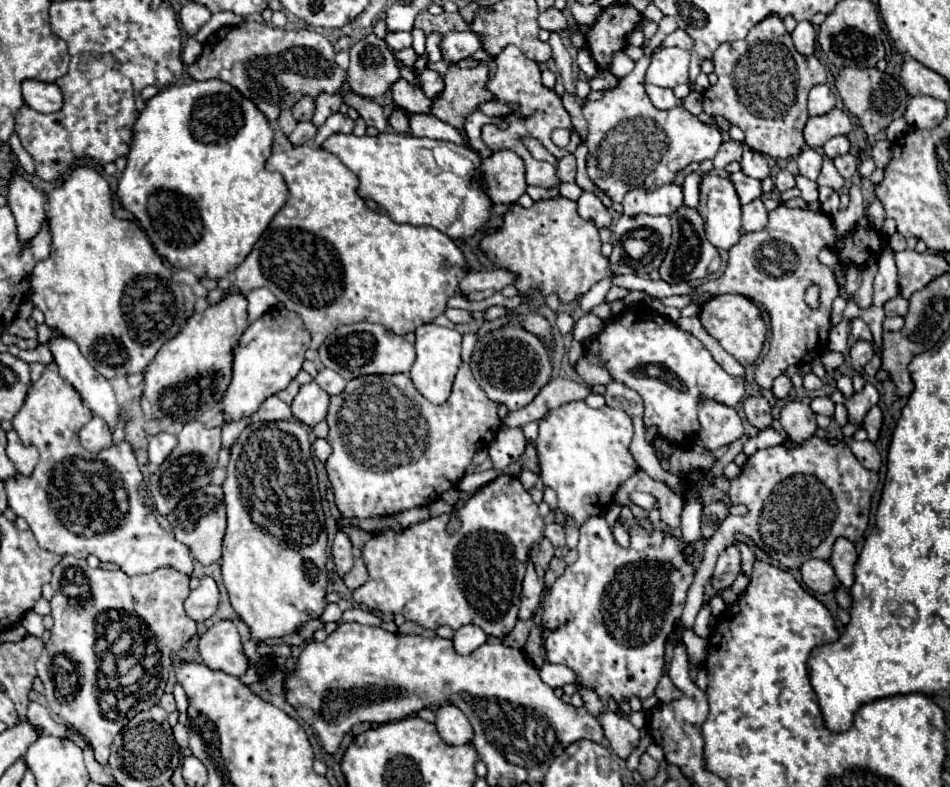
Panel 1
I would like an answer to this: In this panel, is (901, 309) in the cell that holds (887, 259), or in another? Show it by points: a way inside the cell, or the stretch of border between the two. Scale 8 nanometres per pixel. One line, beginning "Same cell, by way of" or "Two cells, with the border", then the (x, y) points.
Two cells, with the border (882, 307), (889, 300), (892, 300), (893, 298), (896, 298), (897, 296), (901, 295)

